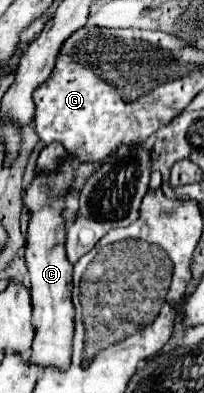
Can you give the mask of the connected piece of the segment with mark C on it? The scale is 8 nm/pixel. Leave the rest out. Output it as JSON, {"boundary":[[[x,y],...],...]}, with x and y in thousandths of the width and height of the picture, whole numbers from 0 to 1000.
{"boundary":[[[338,397],[338,407],[289,427],[289,438],[181,448],[113,499],[113,514],[152,539],[123,662],[152,702],[172,860],[162,860],[142,921],[172,931],[270,931],[289,941],[328,941],[348,921],[348,865],[358,865],[358,809],[368,809],[368,784],[348,768],[358,672],[319,651],[328,580],[299,550],[319,514],[289,504],[338,483],[358,463],[368,422],[348,412],[358,402]]]}

